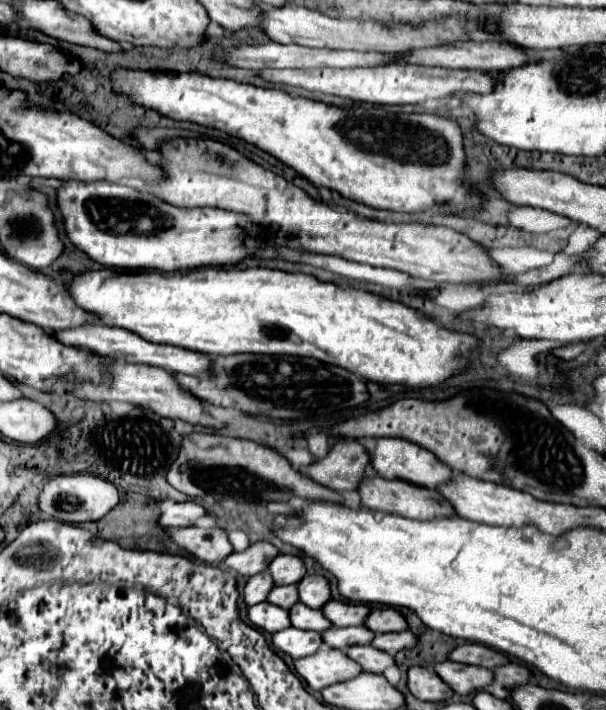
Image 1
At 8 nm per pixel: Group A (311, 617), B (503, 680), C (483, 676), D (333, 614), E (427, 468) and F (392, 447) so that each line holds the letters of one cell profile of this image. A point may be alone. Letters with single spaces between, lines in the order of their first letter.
A
B
C
D
E F

